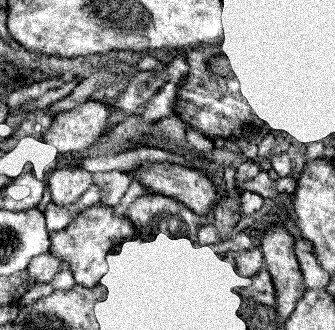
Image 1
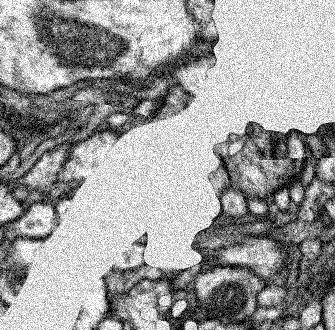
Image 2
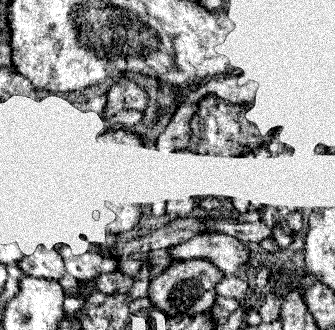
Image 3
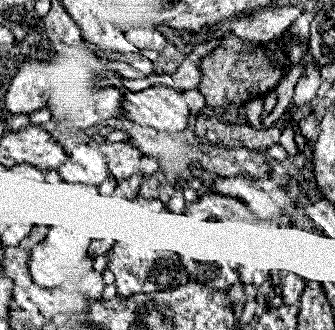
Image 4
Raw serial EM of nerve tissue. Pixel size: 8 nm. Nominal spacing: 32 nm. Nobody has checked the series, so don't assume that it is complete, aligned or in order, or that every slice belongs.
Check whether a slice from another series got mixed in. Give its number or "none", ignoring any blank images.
none

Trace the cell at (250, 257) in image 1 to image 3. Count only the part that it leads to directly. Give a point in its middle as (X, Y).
(271, 311)

